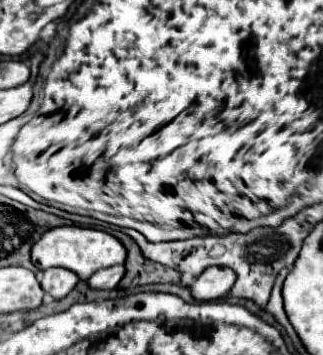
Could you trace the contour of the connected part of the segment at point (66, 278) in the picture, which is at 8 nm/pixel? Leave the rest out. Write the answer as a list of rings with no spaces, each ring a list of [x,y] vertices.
[[[52,267],[52,269],[48,269],[48,271],[42,273],[40,285],[54,299],[64,299],[76,287],[78,281],[80,279],[72,271],[60,269],[60,267]]]

